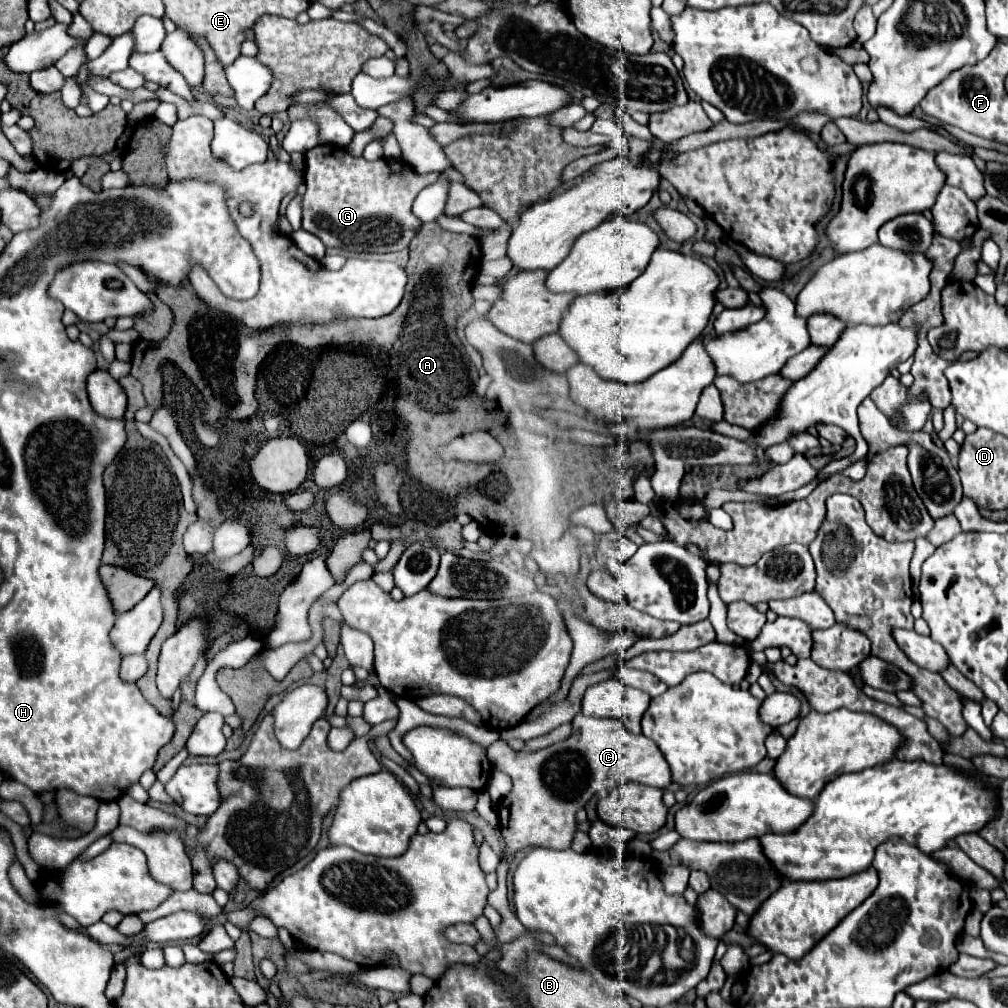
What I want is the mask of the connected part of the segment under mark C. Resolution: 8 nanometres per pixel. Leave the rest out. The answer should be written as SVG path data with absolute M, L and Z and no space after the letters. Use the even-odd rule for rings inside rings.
M577 715L573 719L573 729L575 733L551 747L545 747L541 751L525 753L525 751L515 751L511 749L505 741L495 741L487 749L487 757L493 763L495 769L507 773L513 781L513 789L509 795L505 795L497 803L497 817L501 825L501 839L505 843L508 854L513 854L528 846L551 847L551 849L567 849L573 841L573 833L577 827L575 821L575 811L585 807L585 803L600 789L608 790L625 783L625 781L637 781L643 785L651 785L657 789L667 789L671 781L671 769L655 745L655 741L643 737L643 733L633 735L633 733L623 733L621 721L615 719L593 719L585 715Z

